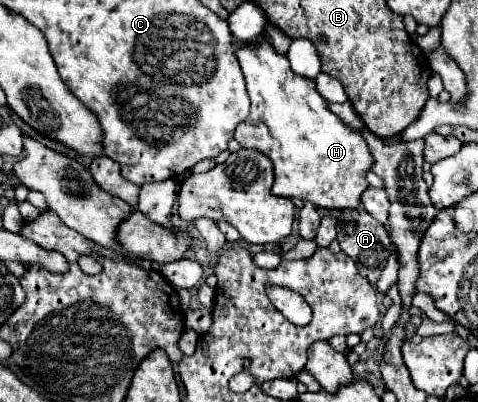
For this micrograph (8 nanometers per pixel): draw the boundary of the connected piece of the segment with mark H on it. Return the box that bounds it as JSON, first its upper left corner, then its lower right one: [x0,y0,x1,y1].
[235,41,373,209]

